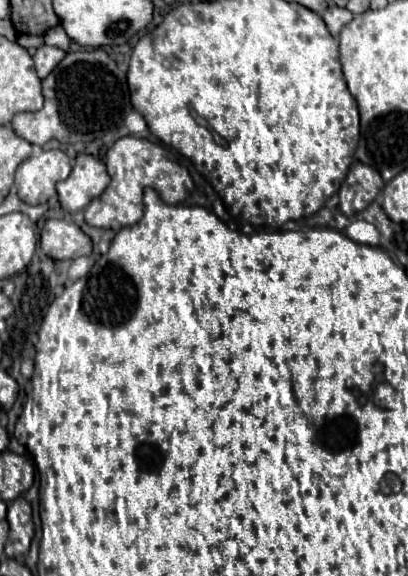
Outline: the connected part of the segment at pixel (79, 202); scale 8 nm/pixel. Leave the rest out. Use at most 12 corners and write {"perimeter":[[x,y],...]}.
{"perimeter":[[79,153],[57,183],[65,213],[83,211],[109,183],[105,163]]}

